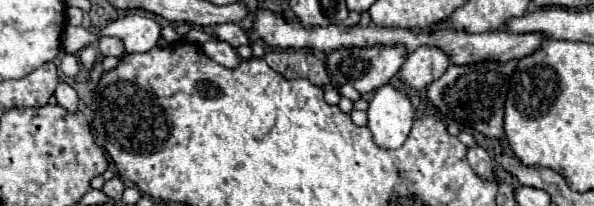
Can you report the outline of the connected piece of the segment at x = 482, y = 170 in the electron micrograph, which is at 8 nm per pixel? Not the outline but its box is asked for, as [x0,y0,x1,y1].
[467,146,493,180]

